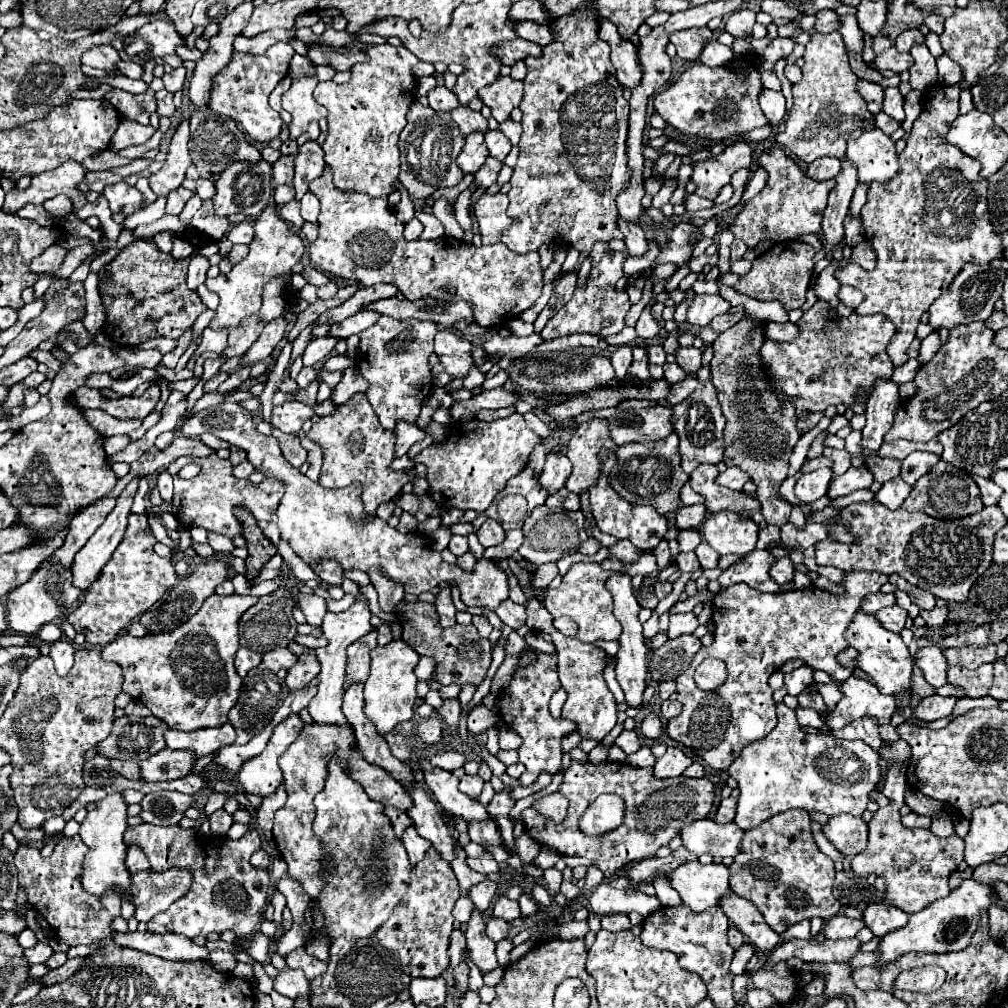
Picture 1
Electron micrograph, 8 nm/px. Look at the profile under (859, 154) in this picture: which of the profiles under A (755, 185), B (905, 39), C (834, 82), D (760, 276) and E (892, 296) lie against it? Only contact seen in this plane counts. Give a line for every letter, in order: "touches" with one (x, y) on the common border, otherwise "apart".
A: apart
B: apart
C: touches (857, 138)
D: apart
E: touches (893, 176)

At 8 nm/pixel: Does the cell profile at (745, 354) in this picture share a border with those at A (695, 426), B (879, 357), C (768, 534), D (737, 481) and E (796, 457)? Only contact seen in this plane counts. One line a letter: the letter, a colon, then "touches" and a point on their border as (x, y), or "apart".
A: touches (722, 416)
B: touches (773, 380)
C: touches (774, 525)
D: touches (741, 470)
E: touches (790, 455)

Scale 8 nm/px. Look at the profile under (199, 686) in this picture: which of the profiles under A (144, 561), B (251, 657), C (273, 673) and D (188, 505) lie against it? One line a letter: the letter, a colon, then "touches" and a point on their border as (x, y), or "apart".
A: touches (112, 639)
B: touches (234, 664)
C: touches (236, 701)
D: apart

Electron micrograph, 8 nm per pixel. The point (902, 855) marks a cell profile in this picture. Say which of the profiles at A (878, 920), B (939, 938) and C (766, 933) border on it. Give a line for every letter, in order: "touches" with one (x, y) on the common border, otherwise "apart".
A: touches (896, 906)
B: touches (930, 903)
C: apart

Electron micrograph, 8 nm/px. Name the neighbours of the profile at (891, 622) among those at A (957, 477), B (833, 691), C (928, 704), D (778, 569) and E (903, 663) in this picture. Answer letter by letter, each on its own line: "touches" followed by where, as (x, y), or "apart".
A: apart
B: apart
C: apart
D: apart
E: touches (883, 626)

